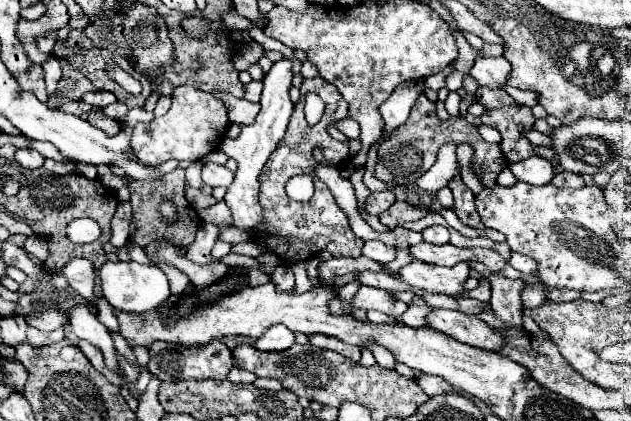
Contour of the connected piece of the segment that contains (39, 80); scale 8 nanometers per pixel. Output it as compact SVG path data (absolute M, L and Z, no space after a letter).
M32 64L32 70L28 70L28 74L16 74L16 82L20 84L22 90L28 90L38 100L48 102L48 94L46 94L46 88L44 88L44 70L42 70L42 66Z

